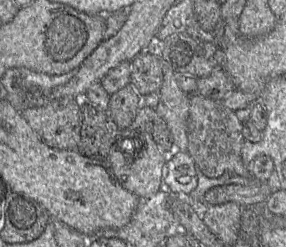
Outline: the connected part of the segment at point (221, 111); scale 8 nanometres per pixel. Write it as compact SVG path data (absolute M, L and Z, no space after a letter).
M199 94L190 97L187 124L187 152L197 168L209 178L218 178L224 173L254 178L243 165L241 150L243 147L243 123L235 112L220 101L205 98Z

